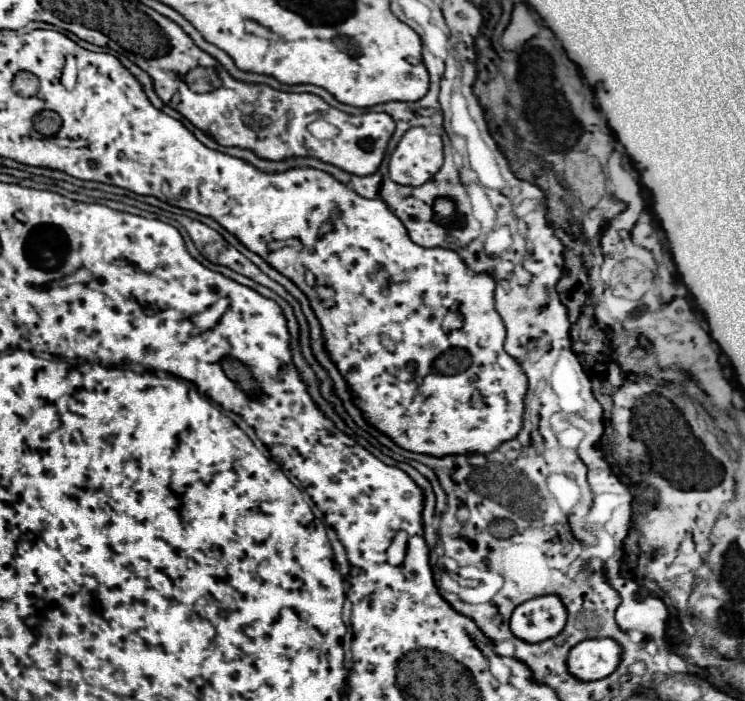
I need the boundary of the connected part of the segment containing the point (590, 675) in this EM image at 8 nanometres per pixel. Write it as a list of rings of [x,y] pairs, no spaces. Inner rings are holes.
[[[586,639],[572,647],[568,669],[582,681],[596,681],[614,673],[620,657],[622,647],[614,639]]]

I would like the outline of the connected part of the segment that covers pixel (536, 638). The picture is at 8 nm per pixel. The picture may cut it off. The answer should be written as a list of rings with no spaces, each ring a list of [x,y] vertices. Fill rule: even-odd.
[[[558,595],[534,597],[514,609],[510,627],[518,639],[540,643],[544,639],[556,637],[564,629],[566,617],[566,605]]]

